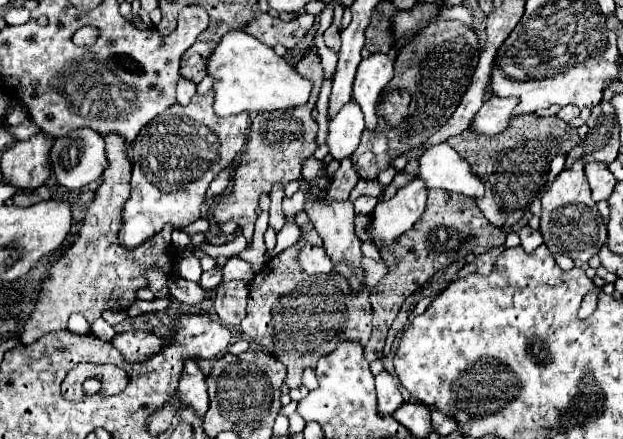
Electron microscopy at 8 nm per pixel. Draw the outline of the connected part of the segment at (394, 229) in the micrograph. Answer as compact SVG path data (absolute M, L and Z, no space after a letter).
M413 178L407 186L399 188L391 200L381 200L373 210L369 232L377 246L393 244L407 232L423 214L427 202L427 188L421 178Z

